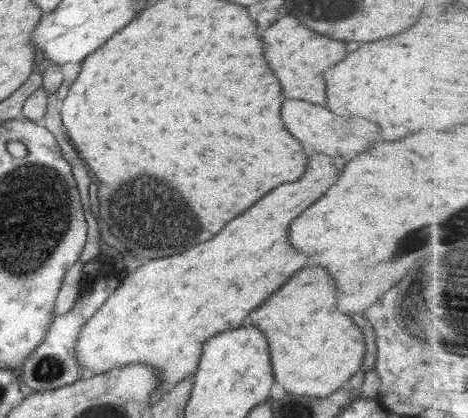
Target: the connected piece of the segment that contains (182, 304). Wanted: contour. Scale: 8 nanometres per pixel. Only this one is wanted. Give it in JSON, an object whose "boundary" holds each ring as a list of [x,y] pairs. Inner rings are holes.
{"boundary":[[[315,154],[309,160],[307,172],[303,174],[299,182],[277,186],[275,190],[271,190],[271,194],[265,194],[255,206],[251,206],[241,216],[233,218],[227,230],[223,228],[213,238],[213,242],[209,240],[209,242],[199,244],[197,248],[193,246],[191,250],[183,252],[181,262],[179,262],[179,254],[169,256],[169,258],[143,260],[135,272],[124,274],[123,282],[120,280],[119,287],[105,299],[103,306],[99,307],[96,314],[85,323],[85,327],[79,333],[75,350],[82,368],[82,375],[93,376],[106,373],[112,368],[123,365],[149,365],[158,372],[160,385],[155,391],[155,397],[160,398],[173,390],[178,382],[194,374],[203,345],[208,338],[223,330],[241,326],[241,322],[257,306],[261,306],[261,302],[265,302],[277,290],[277,286],[283,286],[293,272],[307,266],[309,258],[305,254],[299,254],[289,244],[289,238],[287,238],[289,224],[307,206],[311,206],[317,198],[321,198],[329,186],[335,184],[339,174],[343,172],[343,166],[345,166],[343,158]]]}

